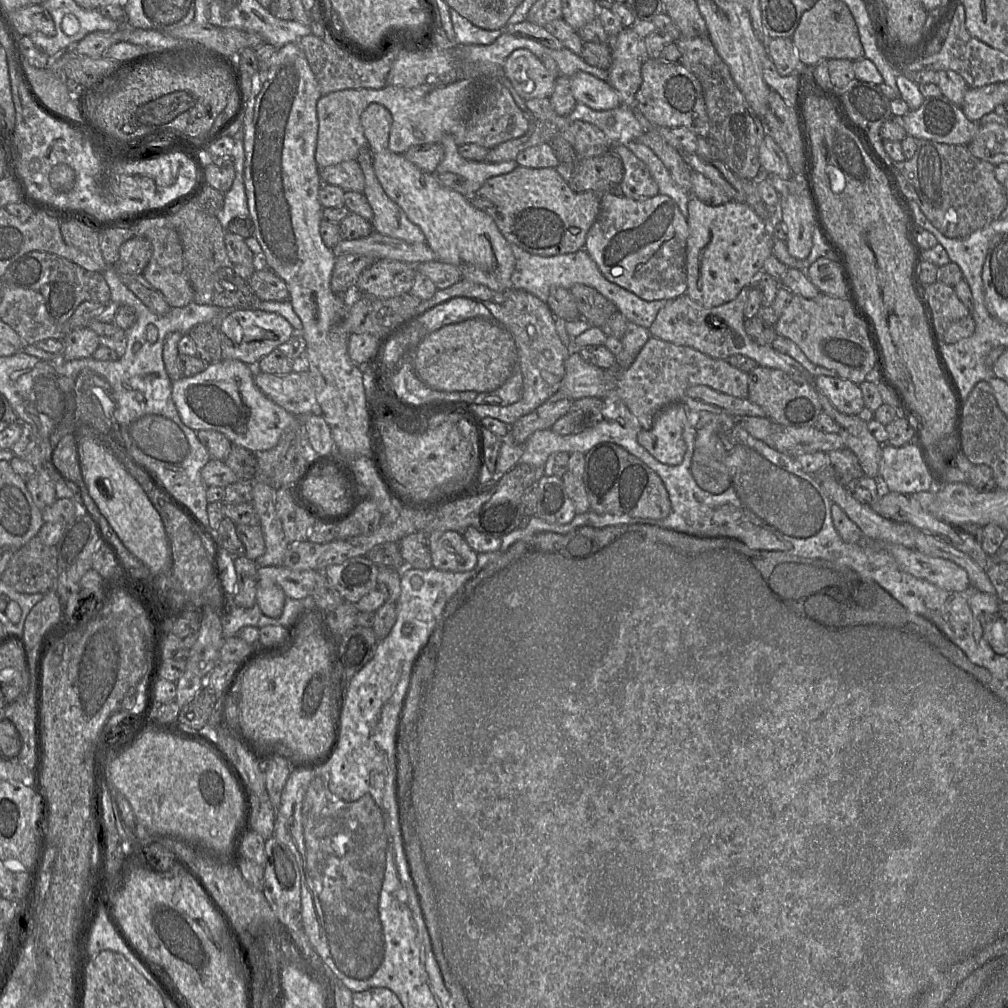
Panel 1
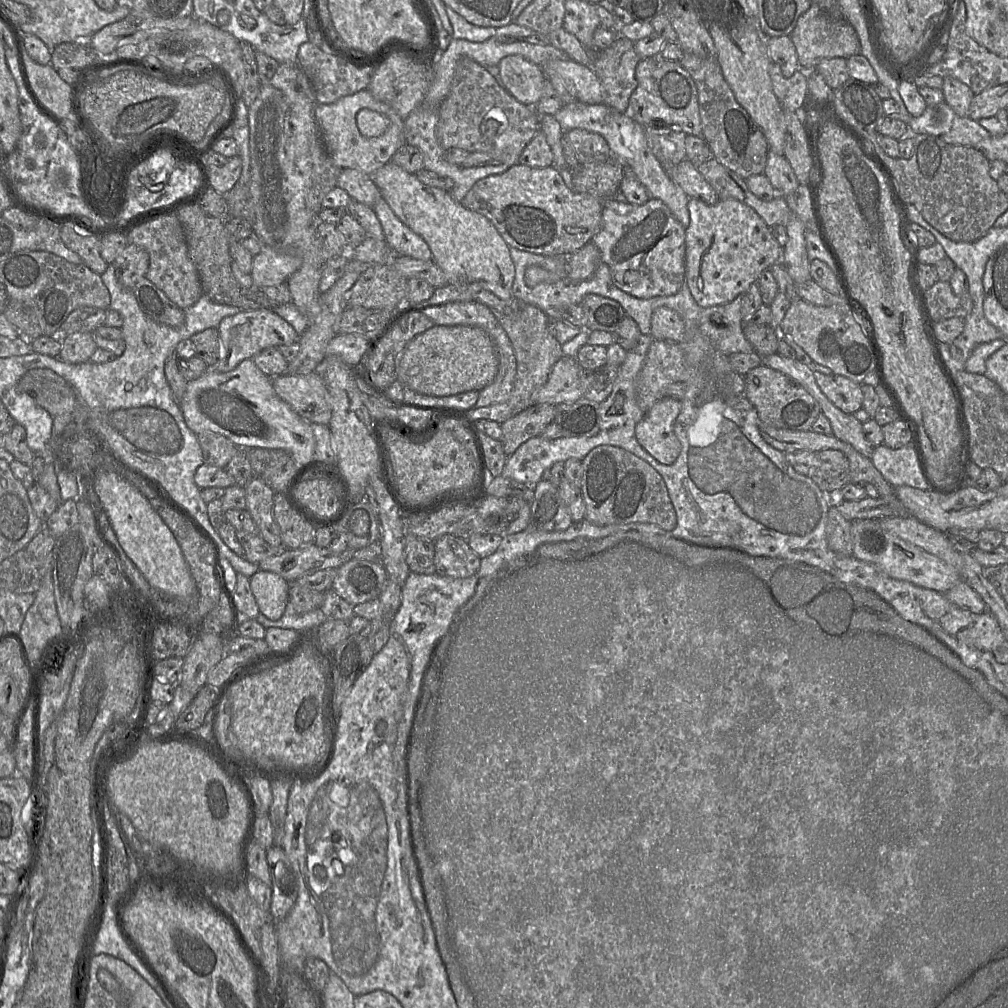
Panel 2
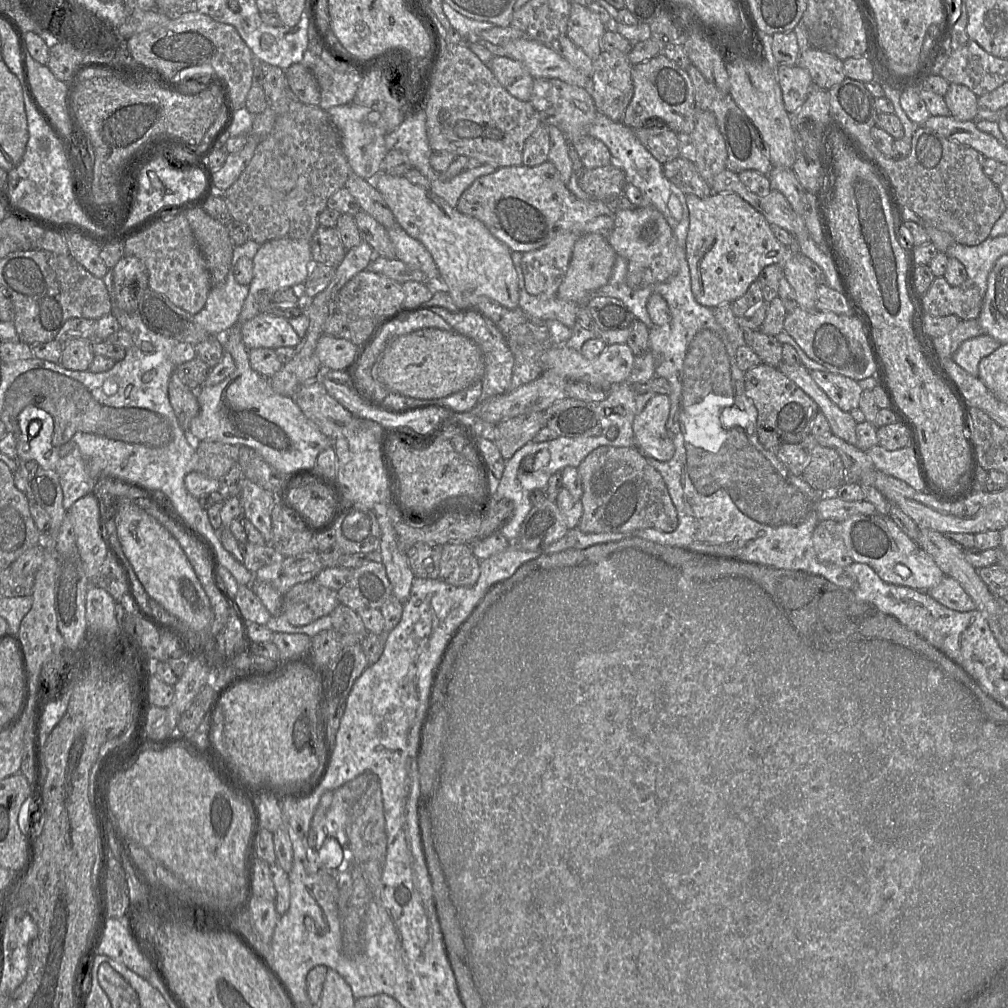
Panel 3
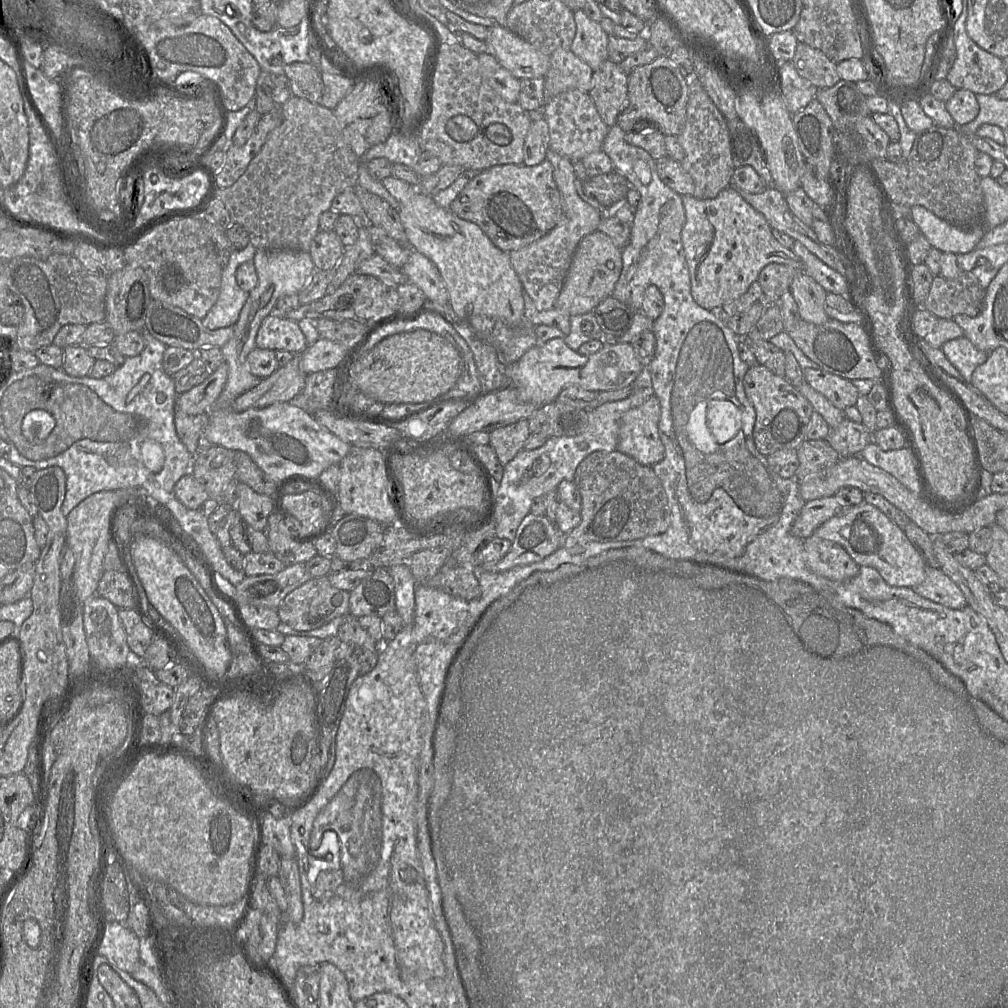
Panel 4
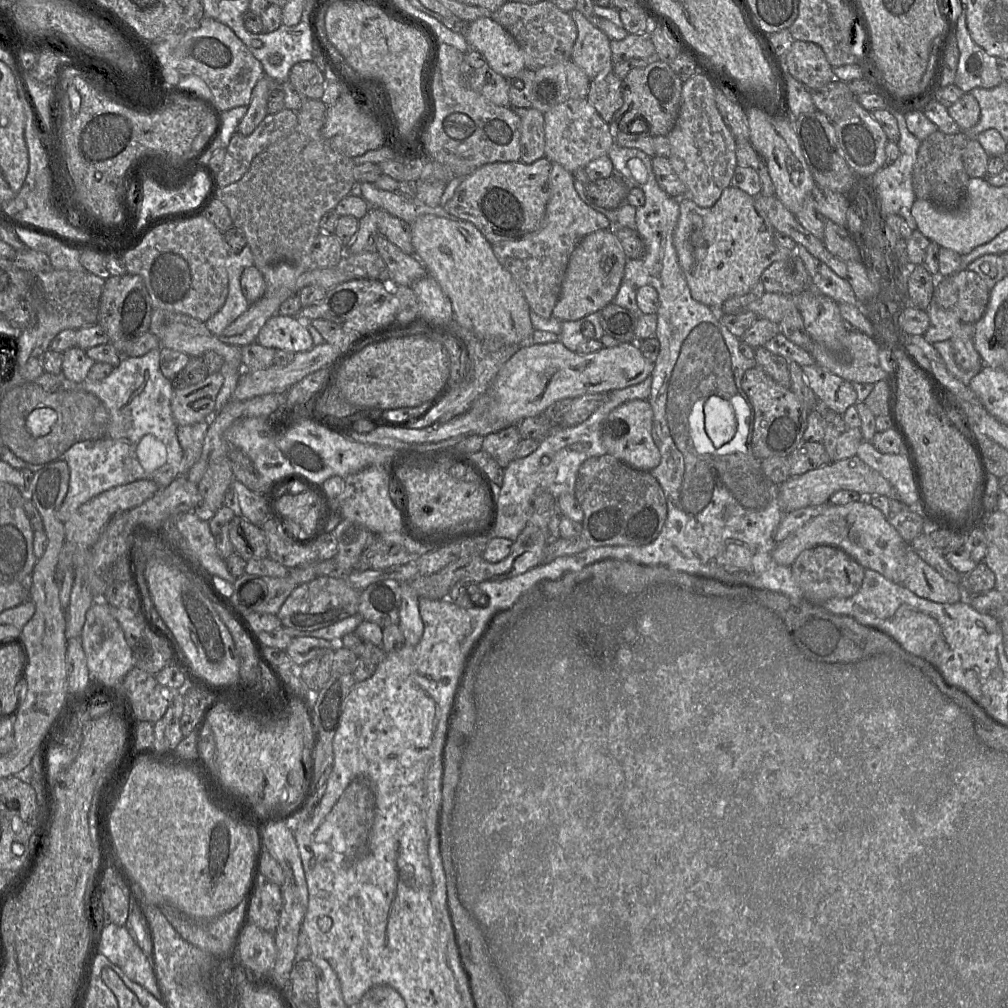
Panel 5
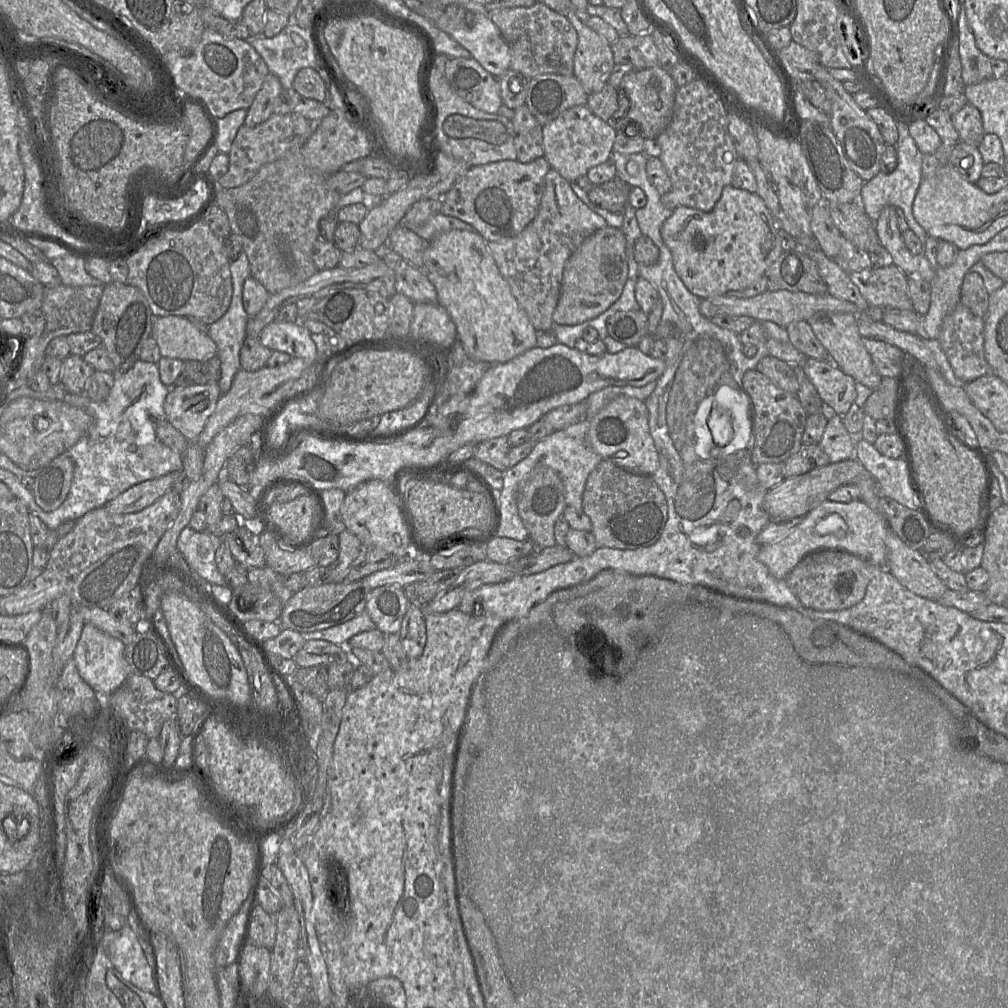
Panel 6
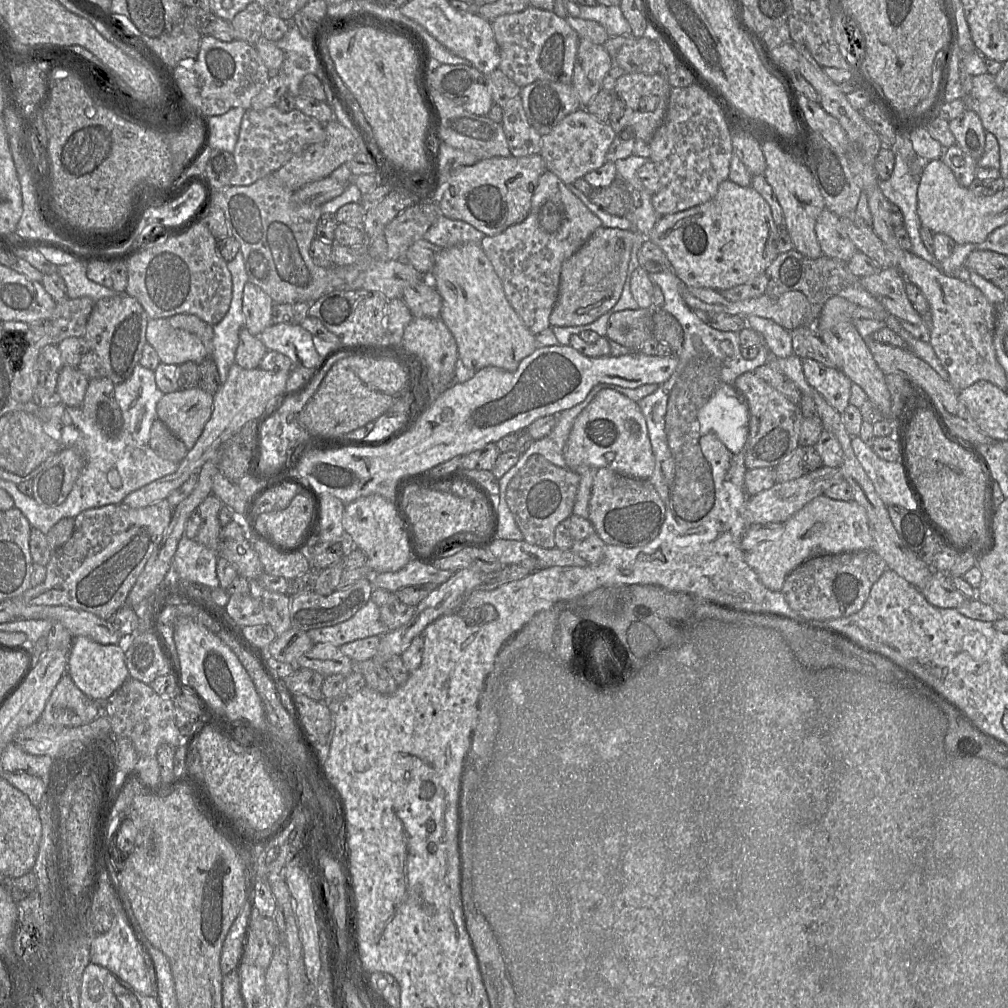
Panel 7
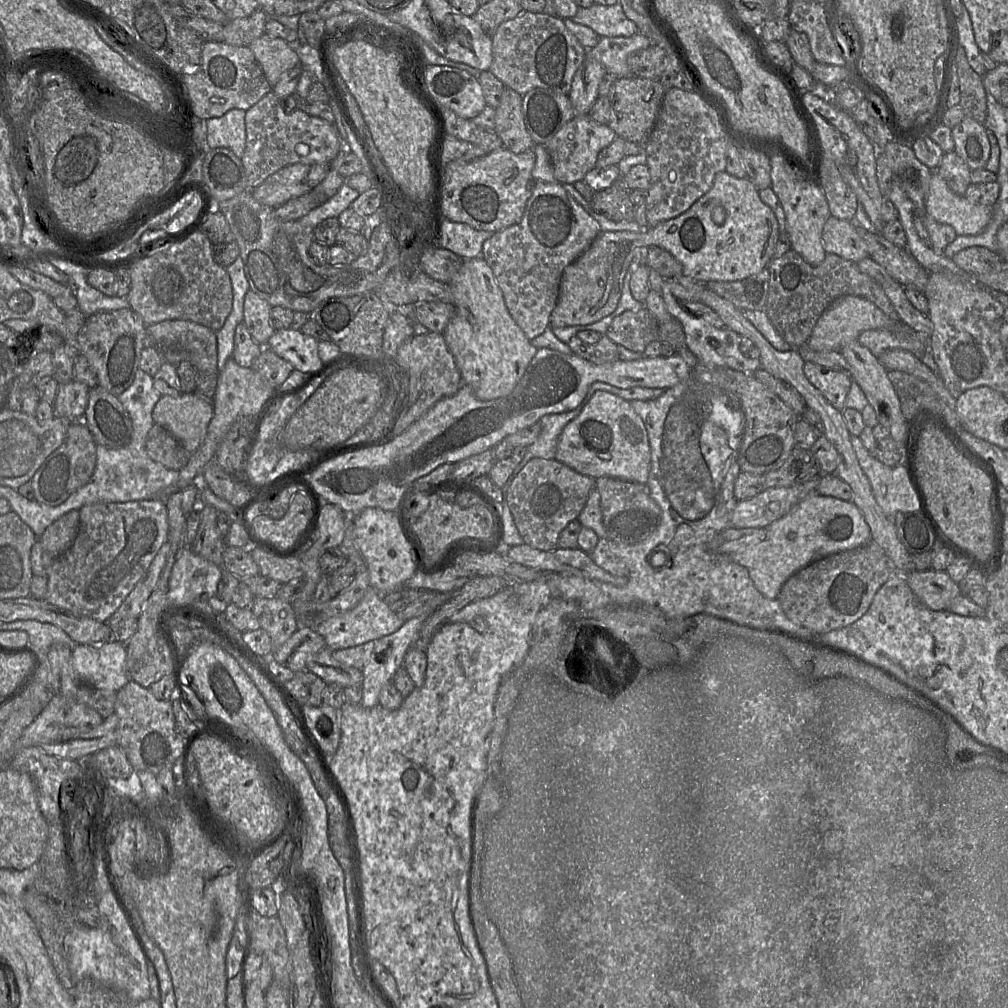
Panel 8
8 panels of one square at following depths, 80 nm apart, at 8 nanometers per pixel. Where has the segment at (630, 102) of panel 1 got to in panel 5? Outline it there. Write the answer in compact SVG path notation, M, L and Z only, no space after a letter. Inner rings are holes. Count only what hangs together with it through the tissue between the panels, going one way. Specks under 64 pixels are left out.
M613 71L598 75L590 83L587 100L608 124L623 105L621 84L622 80Z

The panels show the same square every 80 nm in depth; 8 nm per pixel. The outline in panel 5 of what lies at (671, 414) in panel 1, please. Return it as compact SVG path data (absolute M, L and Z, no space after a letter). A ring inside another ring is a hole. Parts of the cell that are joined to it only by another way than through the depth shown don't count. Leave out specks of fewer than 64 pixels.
M632 400L612 410L602 429L602 442L607 454L638 470L656 468L661 462L661 454L652 436L653 416L648 400Z

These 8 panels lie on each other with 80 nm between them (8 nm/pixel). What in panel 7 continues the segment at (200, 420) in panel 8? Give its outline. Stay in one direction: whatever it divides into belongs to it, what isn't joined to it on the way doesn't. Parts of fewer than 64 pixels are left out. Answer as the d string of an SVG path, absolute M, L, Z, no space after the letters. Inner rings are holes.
M199 387L163 394L156 413L169 430L190 450L213 411L213 395Z

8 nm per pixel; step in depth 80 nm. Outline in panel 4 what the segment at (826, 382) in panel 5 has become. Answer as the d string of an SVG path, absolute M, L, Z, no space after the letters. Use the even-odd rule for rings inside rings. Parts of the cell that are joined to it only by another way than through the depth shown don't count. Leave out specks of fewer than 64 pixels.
M803 369L805 381L817 392L826 397L836 408L845 410L856 406L860 396L851 380L829 373L823 369Z

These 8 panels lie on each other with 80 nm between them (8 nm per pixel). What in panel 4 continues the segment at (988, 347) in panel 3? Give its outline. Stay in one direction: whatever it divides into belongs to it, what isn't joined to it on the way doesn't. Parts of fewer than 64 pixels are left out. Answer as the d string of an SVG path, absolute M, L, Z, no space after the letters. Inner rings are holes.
M965 336L947 341L941 350L967 382L972 381L975 369L989 357L989 353L976 348Z

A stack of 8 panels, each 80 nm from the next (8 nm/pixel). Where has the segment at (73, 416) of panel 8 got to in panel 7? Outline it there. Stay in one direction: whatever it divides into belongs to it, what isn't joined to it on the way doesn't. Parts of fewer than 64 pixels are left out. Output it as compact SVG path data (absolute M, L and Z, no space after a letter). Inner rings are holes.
M63 365L56 389L58 399L69 407L81 407L88 383L89 379L78 367Z

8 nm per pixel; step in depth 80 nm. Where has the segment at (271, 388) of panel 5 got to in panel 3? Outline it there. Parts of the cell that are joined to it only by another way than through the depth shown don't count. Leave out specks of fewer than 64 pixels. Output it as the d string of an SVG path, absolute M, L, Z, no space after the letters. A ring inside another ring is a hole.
M322 335L316 346L321 366L328 370L344 370L353 360L357 346L352 342Z

